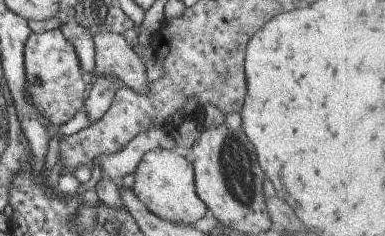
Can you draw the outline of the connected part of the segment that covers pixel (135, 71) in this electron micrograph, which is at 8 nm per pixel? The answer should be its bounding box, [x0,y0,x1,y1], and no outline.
[91,26,147,93]

